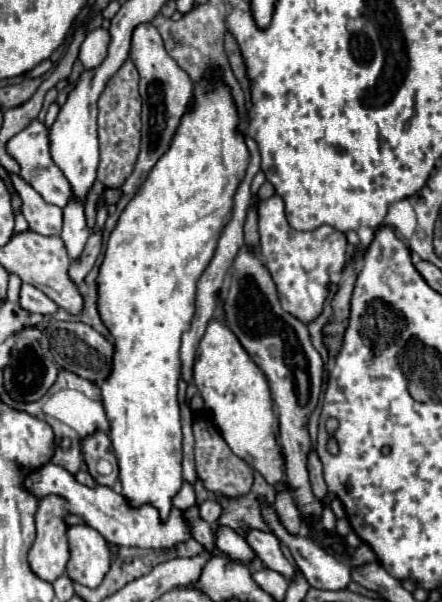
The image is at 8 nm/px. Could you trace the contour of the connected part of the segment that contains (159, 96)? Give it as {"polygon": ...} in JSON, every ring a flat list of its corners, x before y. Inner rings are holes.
{"polygon":[[142,23,134,29,130,57,140,73,142,143,140,143,136,167,134,167,132,175,126,179,126,183,122,185,124,195,134,193,142,185,144,175,150,173,150,169,158,163,158,159,170,149,170,141,172,141,174,133,178,131,180,119,194,107,194,83,188,77,188,73,184,69,180,69,178,63,166,53,162,37,152,23]]}

